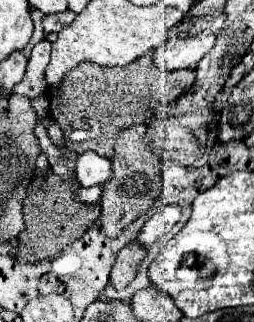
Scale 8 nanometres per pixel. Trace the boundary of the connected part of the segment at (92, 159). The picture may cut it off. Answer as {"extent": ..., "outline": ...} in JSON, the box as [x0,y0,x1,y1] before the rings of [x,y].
{"extent":[75,152,113,188],"outline":[[[81,152],[77,156],[75,174],[81,186],[101,186],[103,188],[103,184],[113,178],[111,160],[95,152]]]}

